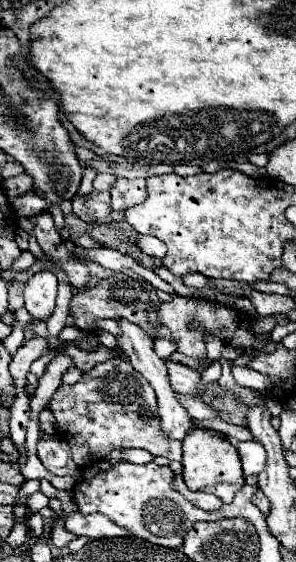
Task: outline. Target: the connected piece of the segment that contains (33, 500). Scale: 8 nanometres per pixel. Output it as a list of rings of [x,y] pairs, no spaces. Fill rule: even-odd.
[[[37,491],[29,497],[27,505],[30,508],[33,508],[35,512],[39,512],[42,508],[49,505],[49,498],[45,496],[41,491]]]

